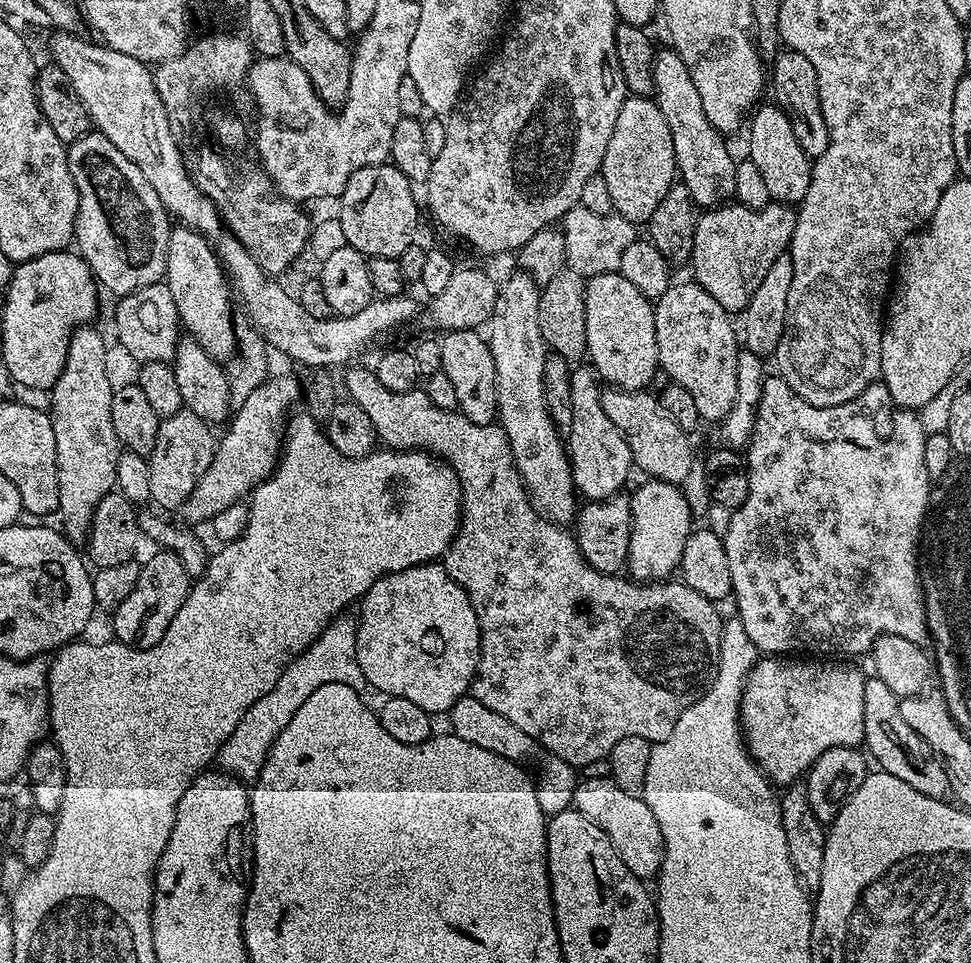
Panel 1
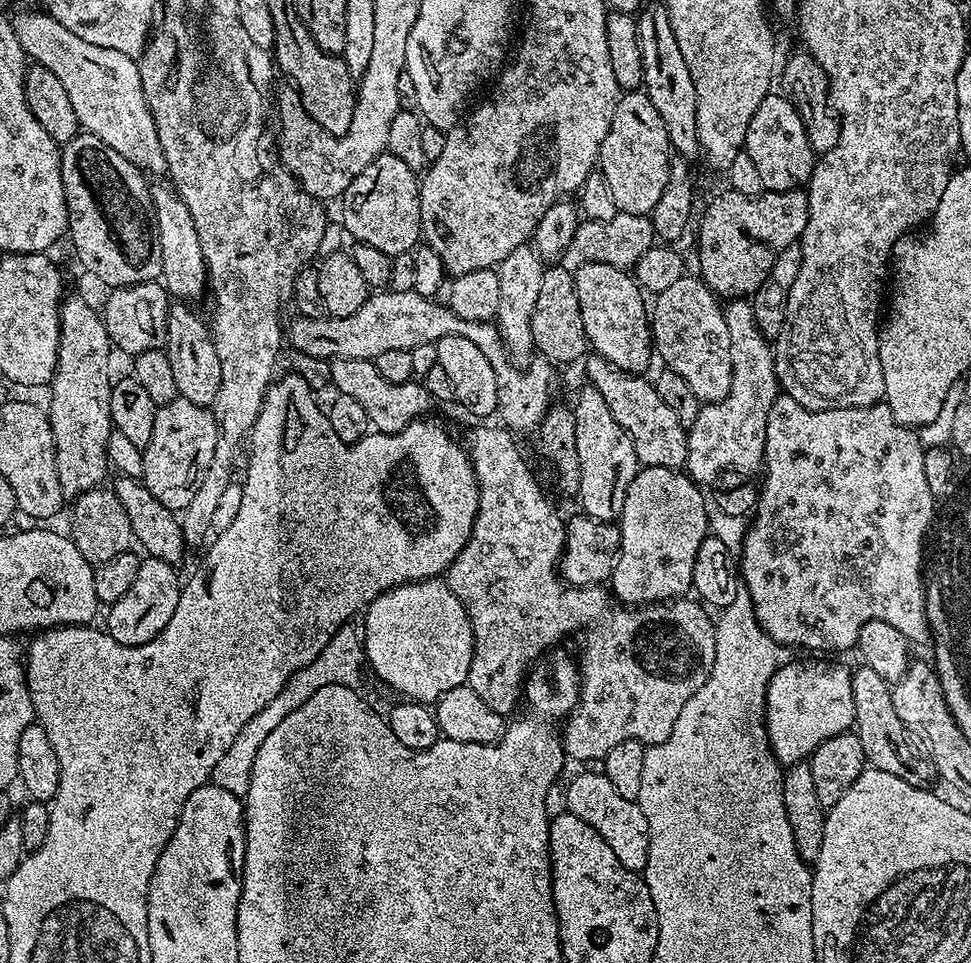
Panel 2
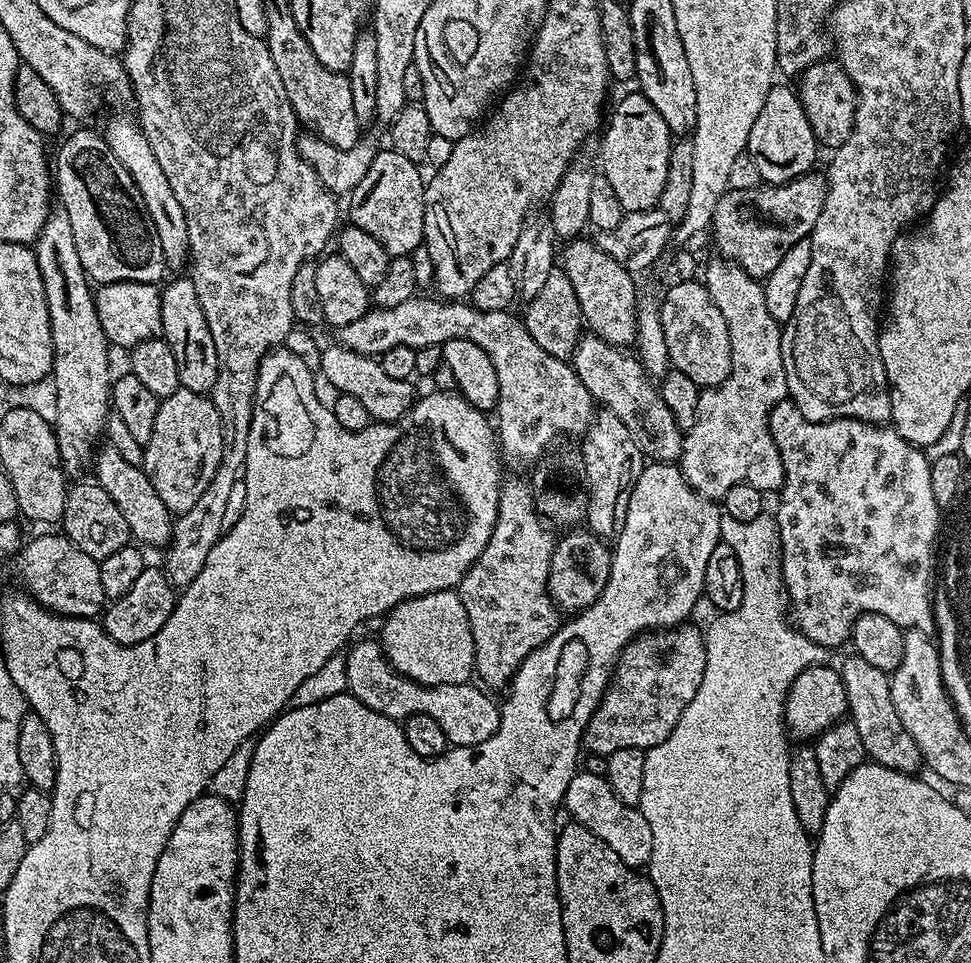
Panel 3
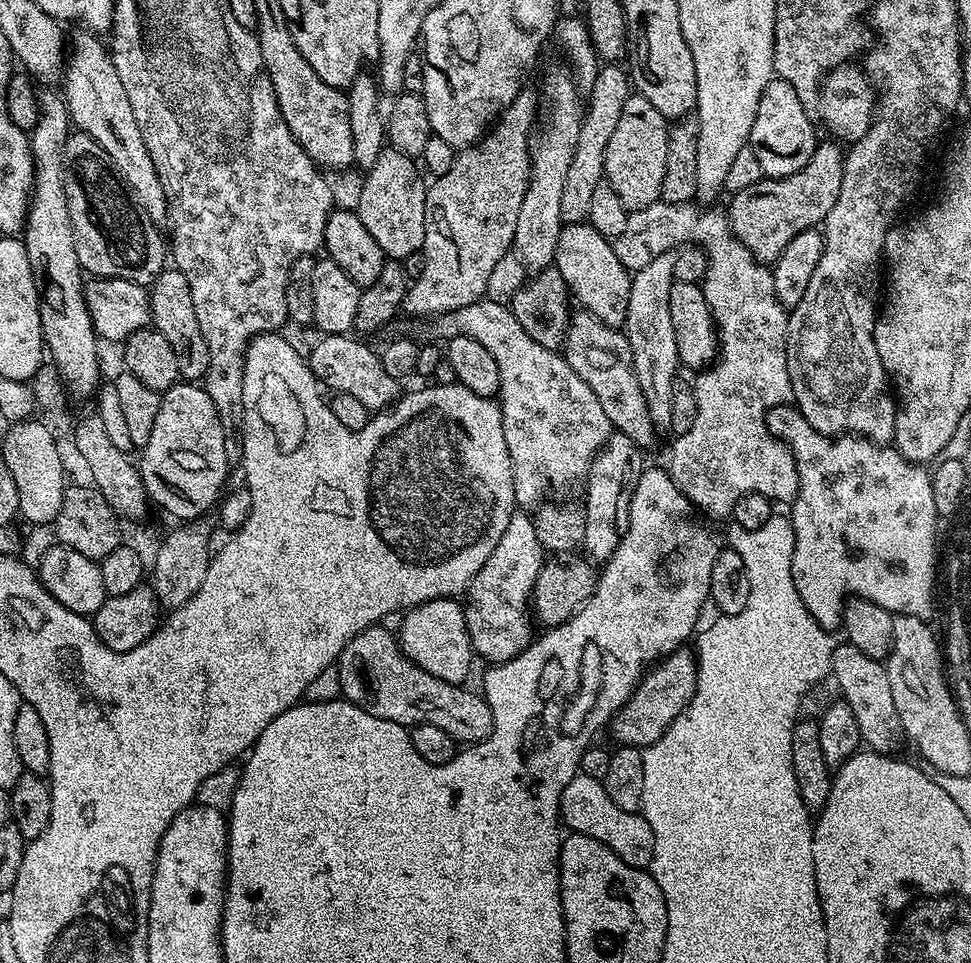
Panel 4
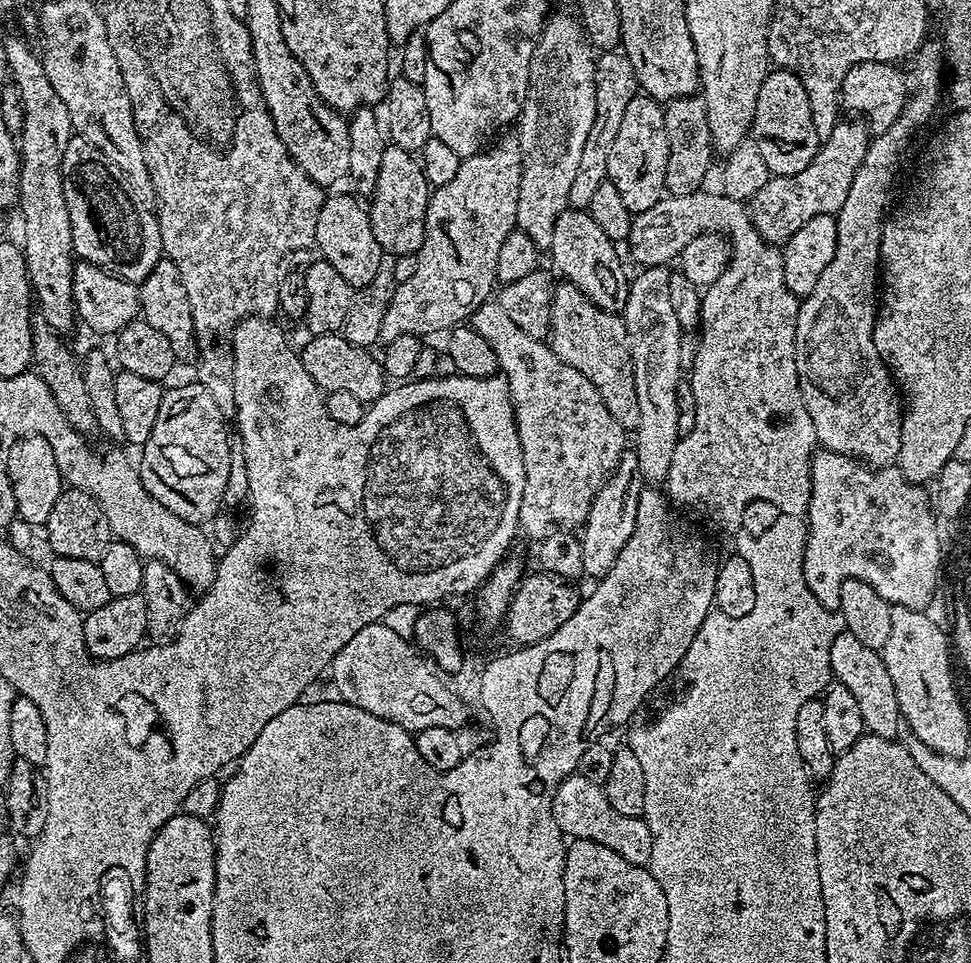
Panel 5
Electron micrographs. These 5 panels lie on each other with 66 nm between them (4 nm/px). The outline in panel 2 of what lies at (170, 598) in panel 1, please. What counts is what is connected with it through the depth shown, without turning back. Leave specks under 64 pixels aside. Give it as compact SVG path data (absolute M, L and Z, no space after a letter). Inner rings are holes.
M158 556L141 559L138 566L138 578L134 578L130 590L126 590L126 594L122 594L122 598L118 598L118 602L114 602L107 609L106 630L109 634L126 646L145 644L158 634L162 634L170 618L174 618L174 610L178 610L182 580L176 577L176 572L177 569L173 565L167 564Z

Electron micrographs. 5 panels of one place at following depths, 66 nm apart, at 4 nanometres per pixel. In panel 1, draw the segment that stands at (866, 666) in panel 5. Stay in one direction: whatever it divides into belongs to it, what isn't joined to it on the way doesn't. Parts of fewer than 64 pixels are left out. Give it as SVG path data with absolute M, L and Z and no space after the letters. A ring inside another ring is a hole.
M875 678L865 679L862 690L863 747L879 771L894 774L894 778L902 778L902 782L906 782L906 786L914 786L918 794L944 800L950 792L946 770L936 759L932 747L918 734L914 734L914 730L910 730L909 724L902 719L900 702L901 697L896 696L894 690L886 686L886 682Z

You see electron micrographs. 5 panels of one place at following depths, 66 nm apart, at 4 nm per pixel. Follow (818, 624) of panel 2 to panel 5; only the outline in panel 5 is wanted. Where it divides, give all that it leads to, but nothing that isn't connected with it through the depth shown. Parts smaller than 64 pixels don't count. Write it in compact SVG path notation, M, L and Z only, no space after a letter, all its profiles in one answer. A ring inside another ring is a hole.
M820 450L810 466L810 502L806 513L808 537L804 547L802 570L810 594L829 610L839 609L842 582L861 580L878 590L888 604L906 606L919 612L931 609L936 583L942 580L942 540L936 529L937 517L929 493L912 484L899 467L880 466L873 470L854 456Z

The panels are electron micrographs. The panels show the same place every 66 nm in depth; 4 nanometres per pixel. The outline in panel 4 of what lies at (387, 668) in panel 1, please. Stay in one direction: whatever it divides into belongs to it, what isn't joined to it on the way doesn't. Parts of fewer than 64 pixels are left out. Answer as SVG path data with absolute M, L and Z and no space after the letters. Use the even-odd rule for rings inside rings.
M456 598L431 600L417 604L403 613L398 639L404 655L410 657L426 674L442 678L442 682L463 685L472 668L472 639L466 626L461 601Z

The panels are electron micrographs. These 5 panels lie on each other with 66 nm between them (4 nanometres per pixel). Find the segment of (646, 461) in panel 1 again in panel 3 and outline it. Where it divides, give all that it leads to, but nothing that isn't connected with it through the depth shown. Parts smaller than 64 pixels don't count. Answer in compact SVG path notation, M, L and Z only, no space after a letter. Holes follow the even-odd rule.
M584 334L581 335L570 363L582 386L590 390L593 401L601 409L622 418L622 426L630 430L630 438L638 442L640 451L649 461L662 464L679 461L684 433L680 431L678 422L674 422L674 414L670 414L666 402L662 402L659 387L653 383L631 351L606 342L600 336Z

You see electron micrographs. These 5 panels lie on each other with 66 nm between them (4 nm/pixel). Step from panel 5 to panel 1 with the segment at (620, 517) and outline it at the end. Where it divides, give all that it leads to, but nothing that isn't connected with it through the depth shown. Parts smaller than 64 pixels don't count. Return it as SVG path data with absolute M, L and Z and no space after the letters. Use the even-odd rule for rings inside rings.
M584 362L573 367L570 403L574 418L566 434L566 447L572 462L572 481L576 484L577 493L585 501L608 500L623 489L620 487L627 482L628 475L634 472L634 465L626 438L618 426L610 422L606 410L602 410L602 381L591 363Z

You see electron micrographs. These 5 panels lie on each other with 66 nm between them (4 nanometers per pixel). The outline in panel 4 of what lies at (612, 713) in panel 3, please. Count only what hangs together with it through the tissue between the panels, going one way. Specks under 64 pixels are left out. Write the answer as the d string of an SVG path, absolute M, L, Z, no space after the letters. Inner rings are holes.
M681 646L665 656L663 661L649 667L644 679L636 685L632 696L623 704L619 712L613 715L610 729L620 739L619 743L638 749L645 749L672 725L674 718L692 701L696 689L696 658L687 647Z

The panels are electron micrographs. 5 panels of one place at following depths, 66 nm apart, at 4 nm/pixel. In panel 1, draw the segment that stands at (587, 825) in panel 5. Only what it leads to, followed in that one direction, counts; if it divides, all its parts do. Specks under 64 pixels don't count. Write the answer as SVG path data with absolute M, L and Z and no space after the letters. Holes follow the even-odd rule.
M584 778L576 785L572 802L576 811L590 818L590 822L597 824L608 835L622 862L626 862L628 869L637 878L648 882L659 873L660 863L664 857L664 839L658 826L658 818L654 818L654 810L646 806L643 795L626 794L610 778L603 780Z

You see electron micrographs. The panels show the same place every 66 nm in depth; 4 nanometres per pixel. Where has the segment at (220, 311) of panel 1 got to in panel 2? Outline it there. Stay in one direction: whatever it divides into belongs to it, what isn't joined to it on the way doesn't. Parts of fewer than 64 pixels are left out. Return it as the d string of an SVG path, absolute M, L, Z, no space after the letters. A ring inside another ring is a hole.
M168 186L152 192L152 214L156 218L158 246L162 246L162 283L168 289L169 297L180 302L196 302L209 287L202 242L198 242L198 226L194 226L186 202L182 202L182 198Z

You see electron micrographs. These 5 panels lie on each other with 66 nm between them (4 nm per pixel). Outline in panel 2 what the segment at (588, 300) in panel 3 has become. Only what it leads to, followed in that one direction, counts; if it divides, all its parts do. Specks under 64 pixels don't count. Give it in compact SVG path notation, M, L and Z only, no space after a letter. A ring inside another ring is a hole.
M589 260L579 265L580 269L575 269L574 275L576 277L576 289L578 290L578 306L582 306L582 326L586 326L586 334L588 335L588 343L591 351L595 355L606 358L606 362L610 362L614 368L622 370L623 372L631 372L633 374L647 373L648 363L654 360L654 341L652 339L652 325L650 323L650 308L646 303L644 305L644 299L646 299L645 293L642 291L639 284L625 269L615 268L614 266L606 266L602 262L594 262Z

